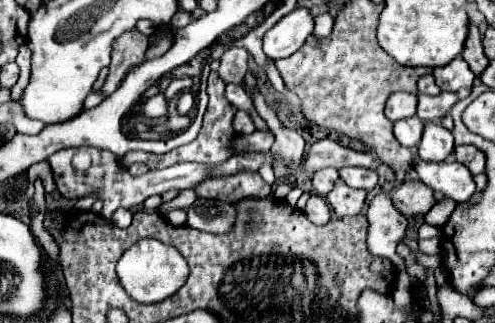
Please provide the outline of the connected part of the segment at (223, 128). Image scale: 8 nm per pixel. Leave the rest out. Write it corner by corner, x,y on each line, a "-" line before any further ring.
210,72
210,78
208,78
208,96
210,96
210,102
208,102
208,110
204,114
204,124
202,124
202,130
198,134
198,138
186,146
180,146
180,148
174,148
172,152
168,154
152,154
152,152
140,152
140,150
134,150
134,152
128,152
122,160
124,166
130,166
134,162
144,162
150,166
150,170
158,170
158,168
168,168
172,164
178,164
178,162
204,162
208,166
218,166
220,162
228,160
232,156
232,150
230,150
230,140
234,138
234,130
232,130
232,118
236,114
236,108
226,100
224,96
224,82
220,80
218,72

